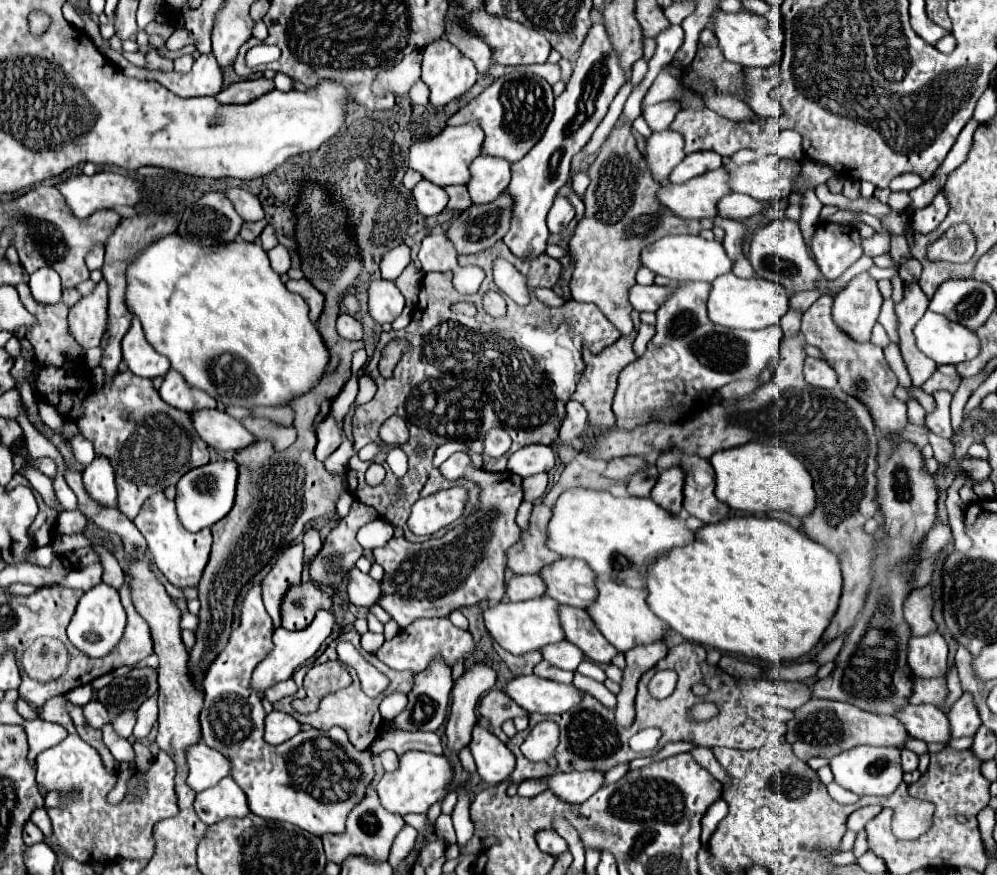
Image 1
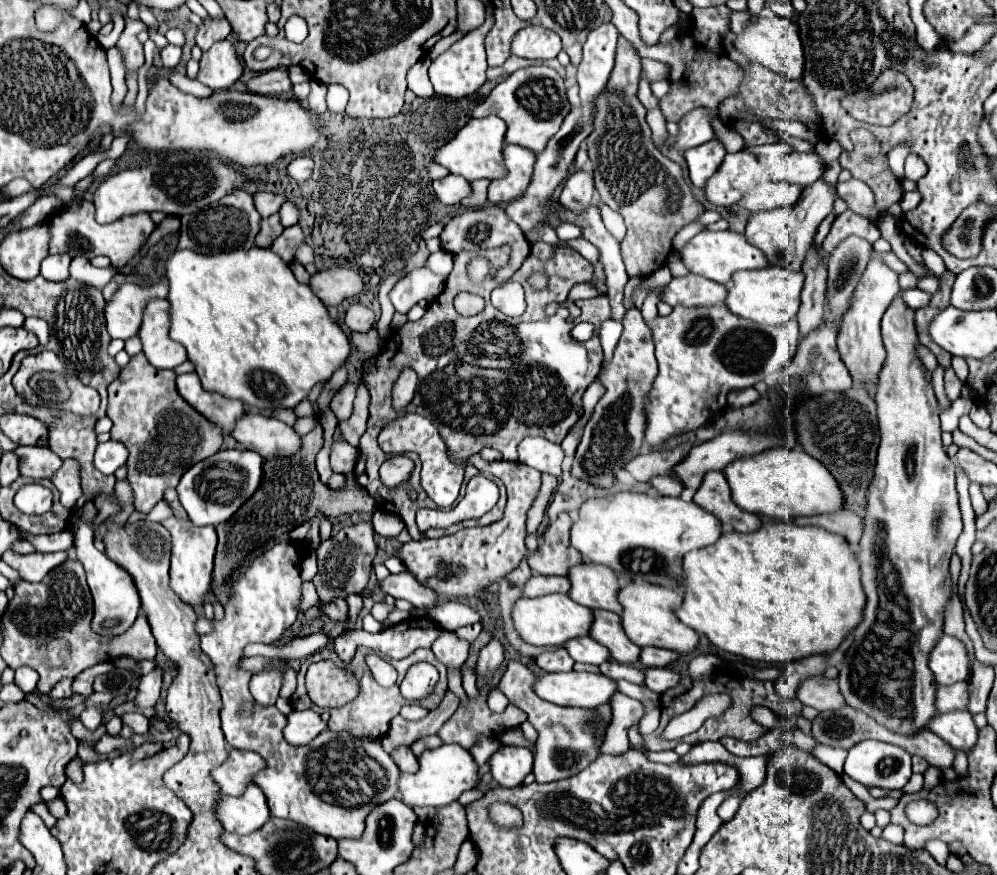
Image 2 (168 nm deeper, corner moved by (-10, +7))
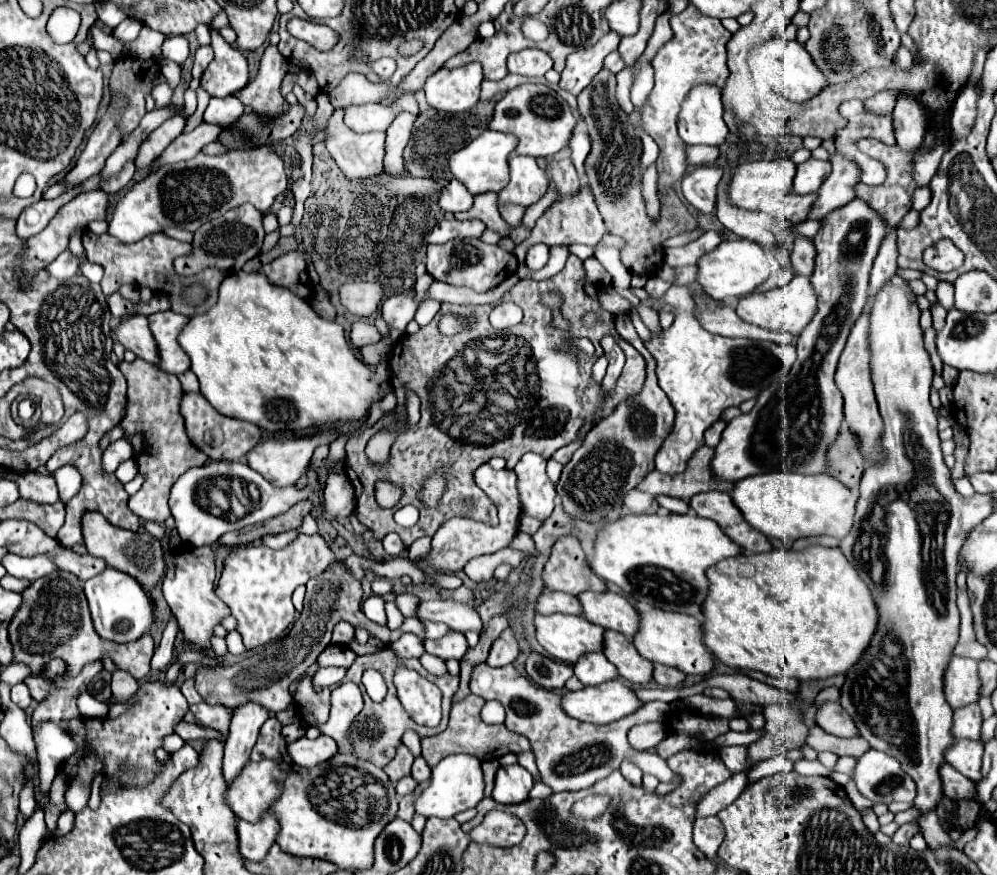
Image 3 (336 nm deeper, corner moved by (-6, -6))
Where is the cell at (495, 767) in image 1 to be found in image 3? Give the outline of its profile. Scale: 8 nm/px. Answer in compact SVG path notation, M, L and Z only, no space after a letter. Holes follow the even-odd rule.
M521 765L499 767L497 779L495 779L495 789L493 789L493 799L503 805L523 803L529 799L529 791L531 791L533 783L535 781L533 781L531 773Z

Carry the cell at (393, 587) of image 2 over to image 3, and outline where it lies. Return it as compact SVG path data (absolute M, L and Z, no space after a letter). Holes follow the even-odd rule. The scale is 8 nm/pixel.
M451 599L423 601L419 605L417 617L419 619L441 621L449 629L459 631L459 633L467 633L467 631L481 633L481 629L483 629L483 621L481 621L479 613L471 605L463 605L463 603L457 603L457 601L451 601Z

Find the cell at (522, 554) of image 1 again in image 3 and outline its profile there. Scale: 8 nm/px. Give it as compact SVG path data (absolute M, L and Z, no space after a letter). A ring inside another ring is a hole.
M561 537L543 569L545 587L551 591L563 591L579 595L583 591L603 593L607 585L587 565L587 557L575 537Z

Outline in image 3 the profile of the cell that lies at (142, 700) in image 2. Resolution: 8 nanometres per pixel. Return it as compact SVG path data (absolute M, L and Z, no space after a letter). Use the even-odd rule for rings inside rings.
M171 615L171 619L167 621L167 625L165 625L165 629L163 629L161 643L159 643L159 647L155 649L155 655L153 655L153 661L151 661L151 671L153 671L153 673L165 671L167 665L171 663L171 659L173 659L173 641L175 641L177 631L179 631L177 619Z

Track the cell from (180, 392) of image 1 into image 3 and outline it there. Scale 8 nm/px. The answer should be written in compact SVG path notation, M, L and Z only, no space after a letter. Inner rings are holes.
M187 393L183 395L181 401L181 415L185 419L185 429L187 435L191 439L191 443L201 449L207 457L219 461L219 459L227 459L227 461L235 461L245 457L261 439L261 429L255 427L253 423L247 421L237 421L237 419L229 419L219 415L211 403L207 403L207 399L201 393Z

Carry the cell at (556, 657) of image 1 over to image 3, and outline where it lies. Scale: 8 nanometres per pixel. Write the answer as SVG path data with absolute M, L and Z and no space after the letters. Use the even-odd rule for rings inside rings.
M599 651L599 653L589 653L583 655L575 665L573 671L577 675L577 679L585 685L585 687L593 687L593 685L601 685L605 681L611 681L615 677L619 677L617 669L613 663L607 661L607 657Z

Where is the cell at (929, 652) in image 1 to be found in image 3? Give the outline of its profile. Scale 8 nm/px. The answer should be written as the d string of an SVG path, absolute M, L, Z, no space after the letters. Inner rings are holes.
M953 657L945 673L945 697L953 709L981 699L981 679L975 659Z

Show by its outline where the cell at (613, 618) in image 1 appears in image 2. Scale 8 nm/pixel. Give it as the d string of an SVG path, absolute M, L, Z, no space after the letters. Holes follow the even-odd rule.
M629 582L627 586L623 586L619 590L617 600L623 606L623 612L621 612L623 632L637 646L641 646L641 648L643 646L659 646L659 648L663 646L663 648L669 648L669 650L675 650L675 652L681 652L681 654L687 654L687 652L695 650L695 646L699 642L699 634L693 628L685 626L673 614L673 608L681 602L679 592L657 586L657 584L649 584L649 582L643 582L643 584Z

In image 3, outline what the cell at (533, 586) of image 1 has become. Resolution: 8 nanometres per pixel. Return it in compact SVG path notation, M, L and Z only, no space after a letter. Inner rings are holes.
M545 589L537 601L537 613L541 613L541 615L553 615L553 613L583 615L583 607L581 607L579 599L573 595Z

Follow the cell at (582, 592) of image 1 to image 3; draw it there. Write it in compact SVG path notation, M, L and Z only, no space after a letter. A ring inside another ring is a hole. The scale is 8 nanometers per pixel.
M587 591L579 595L579 601L583 605L583 615L587 621L631 637L637 633L639 613L623 595L611 591L607 593Z

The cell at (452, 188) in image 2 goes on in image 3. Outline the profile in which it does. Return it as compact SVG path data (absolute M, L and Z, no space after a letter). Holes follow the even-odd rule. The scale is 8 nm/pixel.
M451 179L451 183L439 195L439 205L447 213L467 211L473 205L473 195L465 189L465 185L461 181Z

